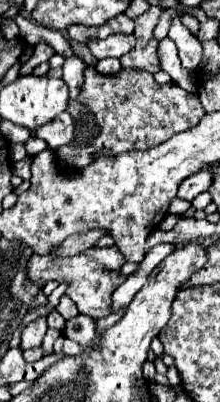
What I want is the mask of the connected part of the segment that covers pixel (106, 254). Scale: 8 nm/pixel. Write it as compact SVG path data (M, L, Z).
M91 247L79 255L73 257L57 257L55 249L51 249L45 255L33 255L31 263L29 263L29 271L27 275L31 275L31 279L35 281L59 281L59 283L67 283L67 291L65 295L77 305L79 313L89 315L93 319L101 319L107 317L111 313L111 295L113 291L119 287L121 281L125 281L125 277L121 275L121 267L125 263L125 257L119 253L117 247Z

